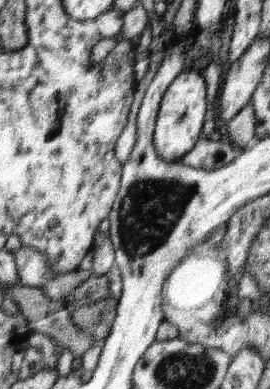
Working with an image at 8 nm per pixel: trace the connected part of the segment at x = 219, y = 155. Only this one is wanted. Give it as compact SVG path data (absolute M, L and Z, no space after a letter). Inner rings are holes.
M201 137L193 150L183 155L179 162L193 168L214 170L229 164L236 156L237 152L233 150L229 139L215 141Z

